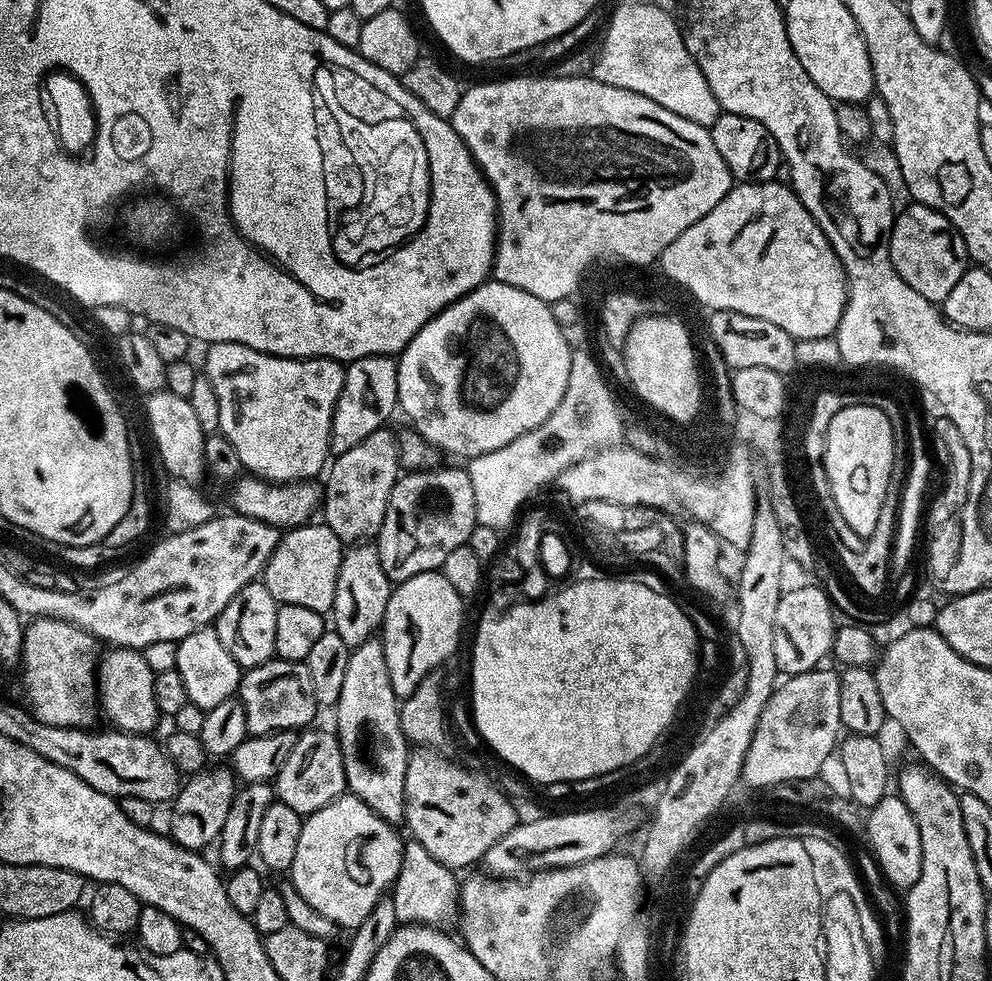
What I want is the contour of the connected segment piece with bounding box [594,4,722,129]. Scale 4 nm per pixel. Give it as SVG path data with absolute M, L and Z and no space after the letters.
M620 4L608 29L604 32L604 45L596 56L595 79L610 86L634 90L658 106L666 106L674 114L711 129L720 117L720 103L714 98L702 70L686 50L681 25L664 8L656 4Z

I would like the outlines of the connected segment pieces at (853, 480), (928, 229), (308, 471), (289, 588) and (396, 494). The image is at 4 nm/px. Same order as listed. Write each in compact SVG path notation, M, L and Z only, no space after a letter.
M861 402L846 406L830 421L822 461L834 502L854 533L867 538L878 526L894 459L894 434L890 418L878 406Z
M909 203L909 208L904 213L897 215L892 221L892 236L888 239L888 253L892 255L892 265L896 267L896 273L922 298L933 302L943 302L946 294L954 290L958 278L970 267L970 257L966 250L966 242L962 234L941 212L935 212L933 208L927 208L924 204Z
M222 342L221 344L208 344L206 350L208 353L204 356L204 368L202 364L203 375L207 376L212 383L214 392L218 398L220 423L219 435L225 436L230 442L230 446L234 446L234 450L240 459L241 469L245 473L251 474L265 482L274 484L291 484L298 480L311 481L312 476L316 476L325 471L326 465L330 460L328 451L328 443L330 442L330 422L334 418L334 406L338 402L338 394L344 385L344 369L345 365L338 360L330 360L327 358L297 358L295 356L271 356L265 352L254 350L245 344L235 344L234 342Z
M309 522L289 528L281 535L274 554L270 554L262 581L279 605L306 606L306 610L328 614L334 602L341 555L341 542L327 524Z
M433 466L423 470L408 470L397 480L390 490L385 520L378 535L378 551L382 570L386 570L388 579L393 582L409 580L423 572L434 572L446 562L446 554L450 550L458 550L468 542L476 525L474 491L470 478L463 467L440 468Z

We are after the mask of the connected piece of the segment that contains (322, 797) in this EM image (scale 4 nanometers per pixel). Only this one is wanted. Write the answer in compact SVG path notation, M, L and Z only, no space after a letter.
M304 730L297 735L296 744L274 781L274 792L279 803L290 806L290 810L297 812L301 818L311 816L312 813L322 810L322 806L345 795L348 786L340 741L335 731L312 731Z

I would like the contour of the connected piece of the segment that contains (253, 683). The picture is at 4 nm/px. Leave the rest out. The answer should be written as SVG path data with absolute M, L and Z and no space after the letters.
M273 658L262 666L247 669L241 675L238 698L243 702L251 735L295 731L309 727L318 711L309 668L303 661Z

